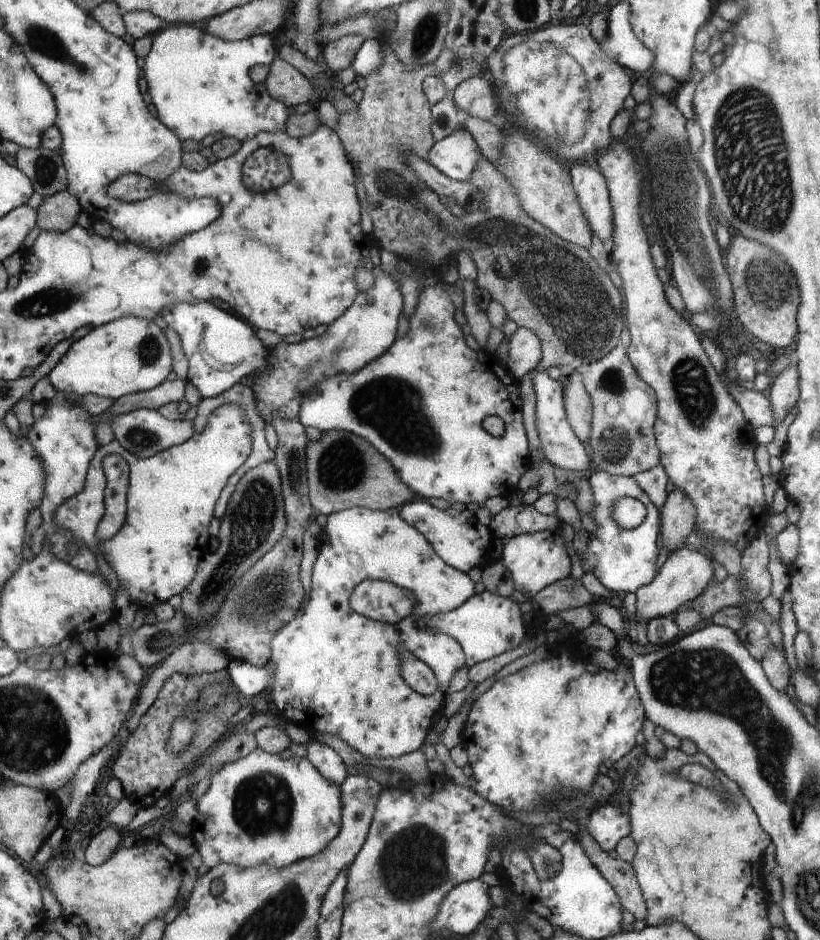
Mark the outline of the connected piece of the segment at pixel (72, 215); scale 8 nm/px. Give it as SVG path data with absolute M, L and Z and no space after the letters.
M57 192L52 196L43 196L44 200L36 209L37 225L44 232L66 232L77 224L78 216L83 212L80 203L70 192Z

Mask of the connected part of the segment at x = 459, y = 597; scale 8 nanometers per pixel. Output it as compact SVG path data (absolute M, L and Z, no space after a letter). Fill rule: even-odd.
M350 507L349 509L335 512L327 516L326 527L319 532L316 539L318 556L313 565L312 588L310 588L310 592L308 592L308 602L304 602L304 606L298 609L298 612L294 614L294 618L274 634L274 638L272 638L272 642L270 642L270 660L268 660L262 668L254 668L254 666L246 665L243 662L230 661L226 670L228 670L232 682L236 684L236 688L238 688L243 699L248 700L260 692L267 693L270 700L273 700L274 704L278 707L279 715L283 721L297 722L302 728L312 731L313 734L320 731L324 734L328 733L332 736L336 736L340 738L340 740L347 742L349 746L352 746L356 752L359 752L365 758L400 758L400 756L414 752L414 750L418 750L422 747L426 736L428 736L428 732L434 727L432 717L434 714L440 713L442 706L444 706L444 699L449 692L452 676L454 676L460 668L465 666L464 651L454 638L450 638L448 634L442 634L442 632L436 632L436 634L424 632L424 630L418 626L418 620L420 620L422 616L436 616L436 614L439 613L452 612L459 606L462 606L464 602L468 602L468 600L476 594L475 582L473 582L467 574L446 564L446 562L436 554L434 547L426 538L424 538L416 528L410 526L405 520L402 520L396 508L377 511L364 507ZM365 580L382 580L390 582L390 584L396 584L396 586L400 586L400 588L404 588L404 590L408 590L408 592L414 596L414 600L416 600L416 606L414 606L412 614L402 620L402 622L398 622L398 624L390 624L375 621L354 612L354 610L350 608L350 595L355 585ZM406 651L413 654L418 660L425 662L432 669L432 672L434 672L436 680L438 680L438 689L434 694L430 696L422 695L410 688L402 678L400 672L402 663L400 653L405 653Z

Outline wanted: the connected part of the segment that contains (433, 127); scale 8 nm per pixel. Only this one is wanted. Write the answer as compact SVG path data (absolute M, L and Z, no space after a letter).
M451 94L446 96L442 102L431 105L431 113L432 122L429 125L429 134L432 134L434 142L440 142L443 138L450 136L463 124L464 116L454 106Z

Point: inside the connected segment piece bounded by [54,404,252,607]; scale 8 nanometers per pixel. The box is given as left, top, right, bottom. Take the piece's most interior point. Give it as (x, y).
(171, 498)

